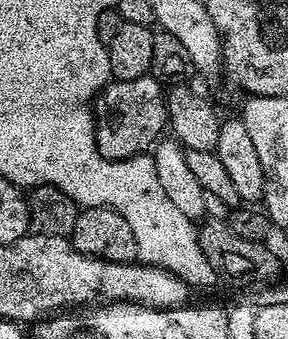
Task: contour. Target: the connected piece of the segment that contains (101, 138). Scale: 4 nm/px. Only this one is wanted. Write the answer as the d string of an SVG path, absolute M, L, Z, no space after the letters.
M151 73L134 81L109 82L94 100L94 122L96 147L107 159L129 159L145 154L157 142L156 134L168 127L165 88Z

